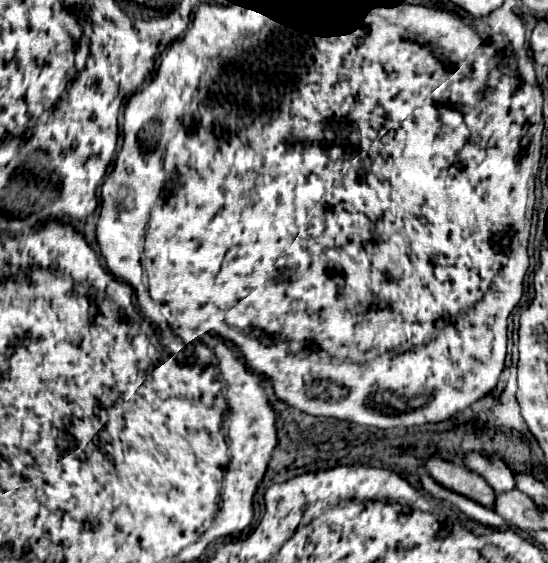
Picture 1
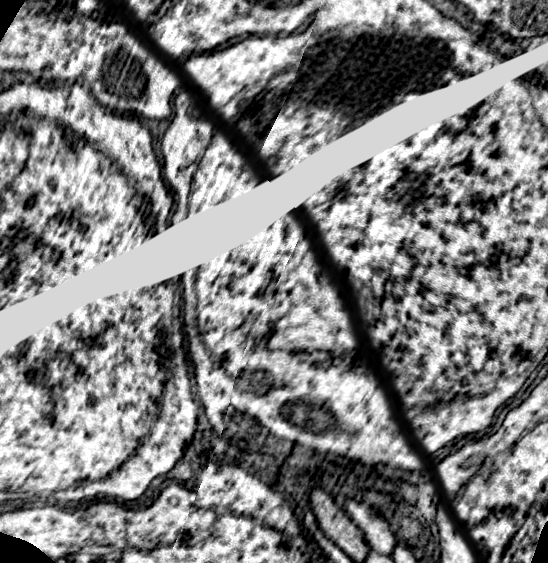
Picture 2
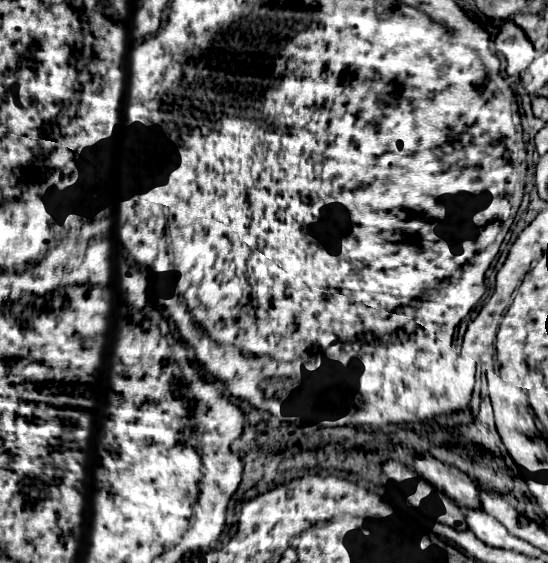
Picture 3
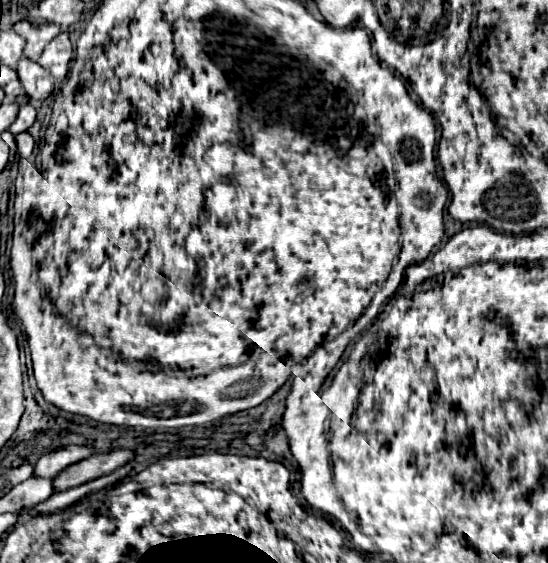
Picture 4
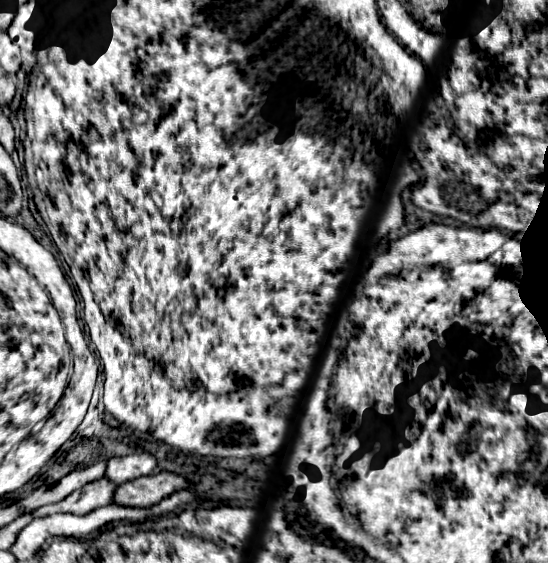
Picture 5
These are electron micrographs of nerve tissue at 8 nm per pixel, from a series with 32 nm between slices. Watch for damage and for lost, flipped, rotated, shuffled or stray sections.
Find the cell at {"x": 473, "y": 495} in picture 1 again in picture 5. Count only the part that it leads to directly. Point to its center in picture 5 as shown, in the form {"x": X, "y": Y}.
{"x": 141, "y": 493}

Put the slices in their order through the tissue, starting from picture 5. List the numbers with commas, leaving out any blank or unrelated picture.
5, 3, 2, 4, 1

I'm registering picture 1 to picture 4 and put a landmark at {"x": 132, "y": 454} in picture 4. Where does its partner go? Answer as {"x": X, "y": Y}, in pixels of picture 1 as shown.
{"x": 417, "y": 461}

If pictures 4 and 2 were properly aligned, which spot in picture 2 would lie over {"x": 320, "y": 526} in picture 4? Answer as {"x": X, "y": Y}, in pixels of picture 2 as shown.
{"x": 112, "y": 513}

